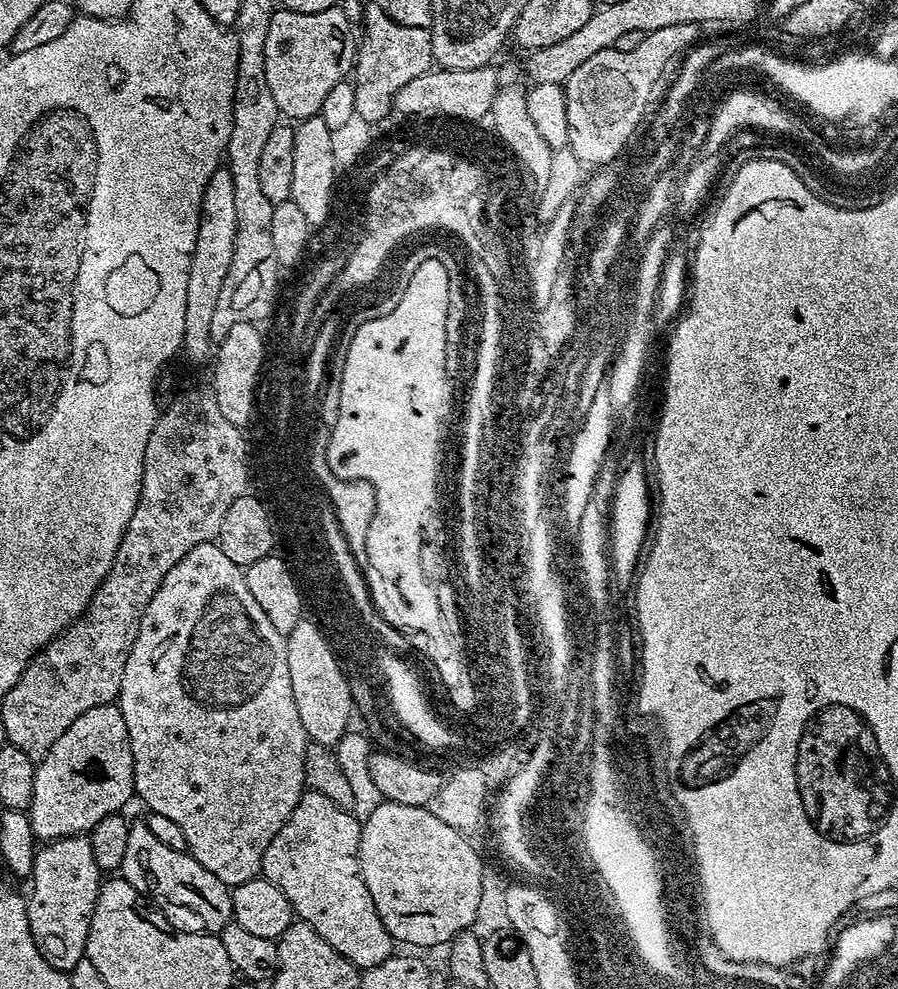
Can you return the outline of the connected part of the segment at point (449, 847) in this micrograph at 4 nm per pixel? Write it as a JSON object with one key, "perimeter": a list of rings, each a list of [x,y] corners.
{"perimeter":[[[383,802],[374,810],[374,814],[362,824],[360,830],[360,869],[364,875],[366,886],[370,890],[370,898],[374,898],[374,906],[378,906],[378,914],[386,926],[386,930],[392,935],[393,941],[404,944],[413,944],[416,948],[436,948],[447,945],[460,932],[467,932],[473,927],[476,915],[480,912],[480,899],[484,896],[484,864],[480,861],[478,853],[472,849],[473,841],[464,836],[458,830],[450,830],[446,822],[434,818],[434,814],[427,807],[415,808],[414,806],[402,806],[391,802]]]}

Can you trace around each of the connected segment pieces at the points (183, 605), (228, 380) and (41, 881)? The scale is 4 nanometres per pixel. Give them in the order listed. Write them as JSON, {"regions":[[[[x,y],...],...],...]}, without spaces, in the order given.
{"regions":[[[[219,543],[199,544],[162,578],[162,586],[150,598],[150,606],[146,606],[146,614],[142,614],[142,622],[138,626],[138,638],[134,638],[134,646],[130,650],[130,658],[126,658],[126,670],[122,674],[122,686],[118,703],[122,710],[122,718],[126,718],[126,730],[130,738],[130,750],[134,762],[134,792],[144,799],[148,812],[163,814],[165,818],[177,824],[186,838],[188,855],[203,866],[214,878],[222,883],[235,886],[242,882],[250,882],[261,875],[262,858],[266,854],[266,846],[274,842],[274,834],[282,830],[286,818],[298,806],[300,796],[306,790],[304,782],[304,759],[310,743],[306,730],[302,726],[302,718],[298,718],[298,706],[294,706],[294,690],[290,686],[290,666],[288,665],[288,641],[285,633],[274,630],[270,618],[266,618],[262,606],[250,594],[250,586],[246,586],[245,569],[239,568],[226,554],[222,554]]],[[[238,322],[238,326],[233,326],[230,334],[219,341],[214,352],[216,365],[212,368],[211,391],[216,394],[222,415],[242,430],[247,429],[252,420],[252,411],[256,408],[256,383],[260,380],[260,367],[264,364],[264,336],[260,330],[250,322]]],[[[87,835],[62,836],[41,843],[36,849],[30,877],[32,893],[27,893],[30,934],[46,962],[59,972],[68,972],[85,959],[90,918],[100,893],[102,873],[94,862],[94,850]]]]}

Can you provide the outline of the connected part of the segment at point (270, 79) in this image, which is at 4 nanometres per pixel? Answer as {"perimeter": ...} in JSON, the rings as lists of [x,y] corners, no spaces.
{"perimeter":[[[340,6],[317,12],[293,12],[285,7],[273,11],[270,31],[266,33],[266,83],[274,93],[274,102],[281,117],[299,122],[319,116],[322,102],[326,102],[330,89],[338,86],[338,82],[349,79],[358,51],[358,36],[352,33],[351,19],[353,17]]]}

